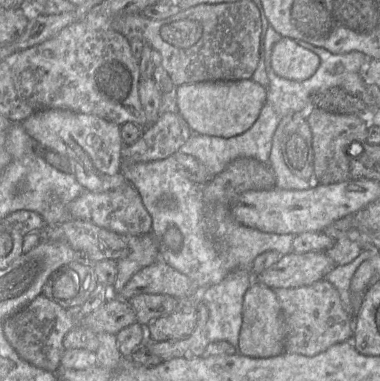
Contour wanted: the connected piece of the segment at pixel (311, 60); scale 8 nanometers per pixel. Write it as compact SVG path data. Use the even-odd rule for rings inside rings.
M282 37L271 52L271 66L280 77L302 81L311 77L320 63L312 51L299 46L294 39Z

